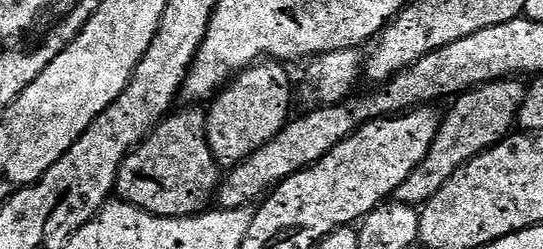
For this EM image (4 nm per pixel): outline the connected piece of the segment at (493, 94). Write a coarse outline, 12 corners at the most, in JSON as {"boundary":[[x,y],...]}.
{"boundary":[[514,78],[450,103],[396,203],[424,206],[471,158],[510,135],[525,101]]}

